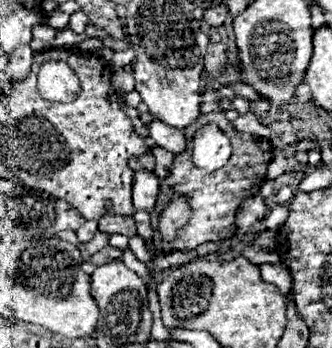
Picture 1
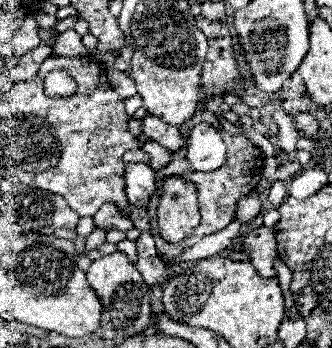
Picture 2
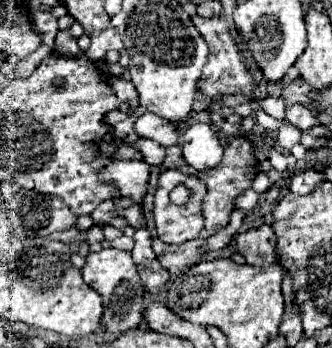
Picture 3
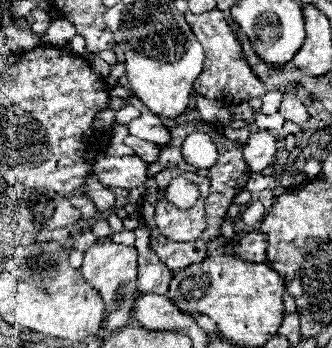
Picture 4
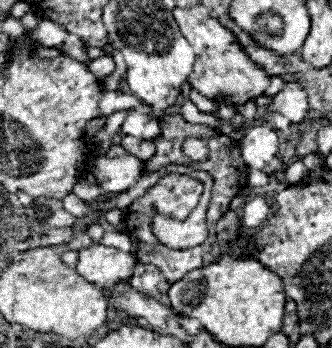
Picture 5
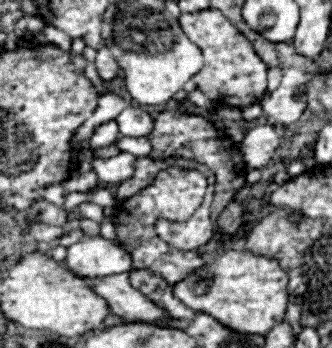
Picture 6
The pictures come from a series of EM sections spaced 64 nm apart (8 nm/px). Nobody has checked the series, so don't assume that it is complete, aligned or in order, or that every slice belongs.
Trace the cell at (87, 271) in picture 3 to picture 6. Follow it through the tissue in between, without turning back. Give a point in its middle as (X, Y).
(94, 256)

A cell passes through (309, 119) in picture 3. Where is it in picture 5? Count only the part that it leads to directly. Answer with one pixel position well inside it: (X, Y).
(292, 100)

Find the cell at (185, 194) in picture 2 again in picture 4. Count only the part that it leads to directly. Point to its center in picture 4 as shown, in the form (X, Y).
(177, 225)

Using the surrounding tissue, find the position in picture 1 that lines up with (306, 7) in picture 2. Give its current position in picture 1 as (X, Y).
(307, 5)

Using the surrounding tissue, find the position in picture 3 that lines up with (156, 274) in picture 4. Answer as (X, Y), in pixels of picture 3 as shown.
(156, 277)

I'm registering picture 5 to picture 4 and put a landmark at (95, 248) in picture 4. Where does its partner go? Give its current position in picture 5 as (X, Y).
(93, 252)

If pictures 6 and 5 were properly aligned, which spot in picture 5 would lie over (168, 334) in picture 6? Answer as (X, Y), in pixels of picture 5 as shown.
(166, 338)

